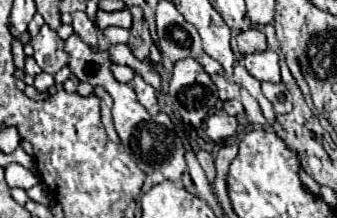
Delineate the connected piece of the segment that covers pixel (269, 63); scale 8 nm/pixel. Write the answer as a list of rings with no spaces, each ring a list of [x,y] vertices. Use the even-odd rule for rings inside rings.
[[[267,49],[261,53],[251,53],[245,55],[243,59],[245,69],[259,81],[281,81],[279,75],[279,63],[277,63],[277,53]]]

